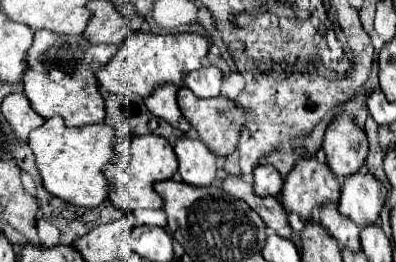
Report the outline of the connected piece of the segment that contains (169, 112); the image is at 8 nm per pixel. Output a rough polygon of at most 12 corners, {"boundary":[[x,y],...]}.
{"boundary":[[160,85],[146,107],[172,127],[188,133],[178,109],[176,85]]}

